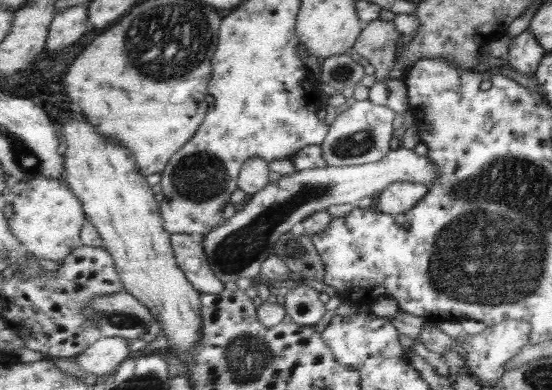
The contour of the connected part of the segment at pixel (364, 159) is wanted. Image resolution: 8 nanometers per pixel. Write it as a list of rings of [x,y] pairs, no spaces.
[[[372,100],[357,101],[341,112],[331,125],[327,140],[323,143],[323,158],[329,166],[365,165],[384,160],[392,149],[395,136],[395,119],[398,112],[387,105],[376,105]]]

